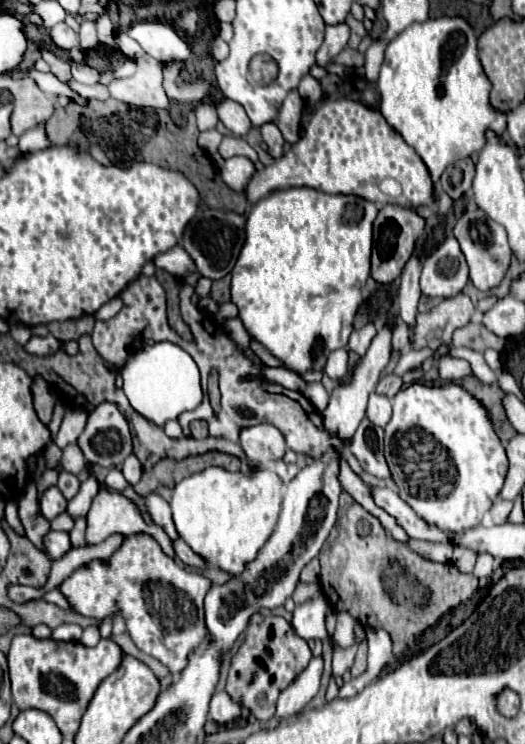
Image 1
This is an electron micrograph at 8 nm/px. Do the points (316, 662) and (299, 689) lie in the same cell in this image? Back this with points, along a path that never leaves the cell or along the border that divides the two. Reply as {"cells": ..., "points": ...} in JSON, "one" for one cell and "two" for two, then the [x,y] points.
{"cells":"one","points":[[308,677]]}

